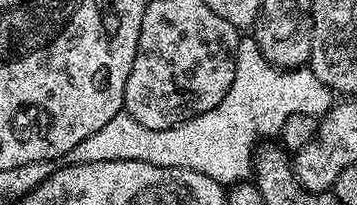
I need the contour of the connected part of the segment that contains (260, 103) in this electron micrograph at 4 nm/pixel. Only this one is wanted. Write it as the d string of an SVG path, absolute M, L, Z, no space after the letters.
M243 38L237 46L233 86L229 86L229 94L225 94L225 98L221 98L221 102L217 102L213 110L205 110L205 114L197 114L197 118L189 118L177 126L169 126L169 130L149 130L149 126L141 126L137 118L133 118L124 110L109 122L105 122L105 126L101 126L97 134L89 134L85 142L77 142L77 146L71 151L70 159L77 164L114 160L149 162L149 166L193 170L224 186L241 184L252 179L257 145L264 138L278 137L281 126L285 126L285 118L290 118L293 114L309 114L321 118L336 100L336 93L327 88L309 66L276 68L269 62L269 58L265 58L265 54L261 54L261 46L257 46L254 38Z

